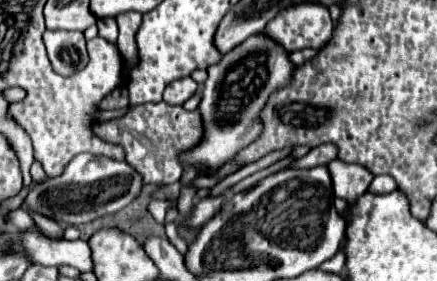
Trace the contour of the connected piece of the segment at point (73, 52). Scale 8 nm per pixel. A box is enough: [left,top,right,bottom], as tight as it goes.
[44,30,88,76]

